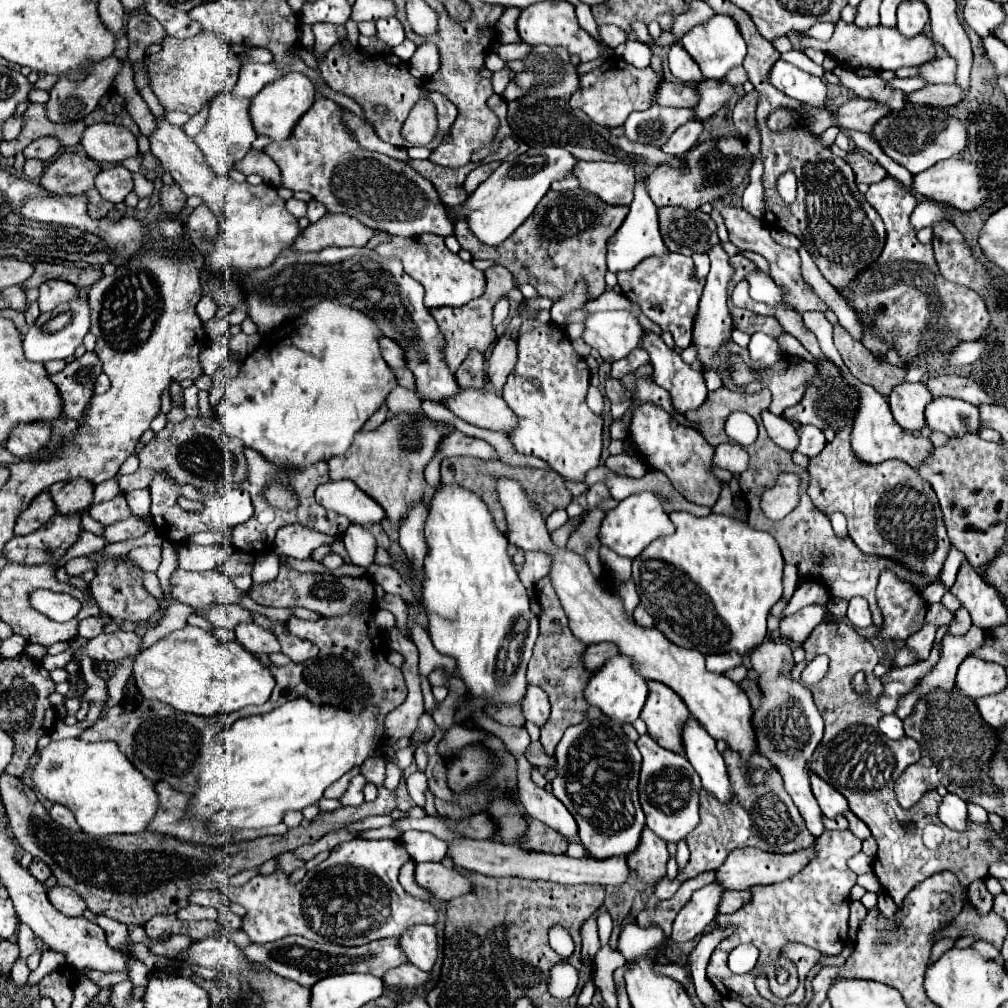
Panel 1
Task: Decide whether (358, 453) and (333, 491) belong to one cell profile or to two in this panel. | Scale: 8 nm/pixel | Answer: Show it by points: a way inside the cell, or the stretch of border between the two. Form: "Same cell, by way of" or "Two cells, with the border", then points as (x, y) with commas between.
Two cells, with the border (331, 481), (351, 480), (354, 482), (360, 490), (366, 492), (368, 496), (371, 496), (380, 504), (386, 511), (386, 519)

